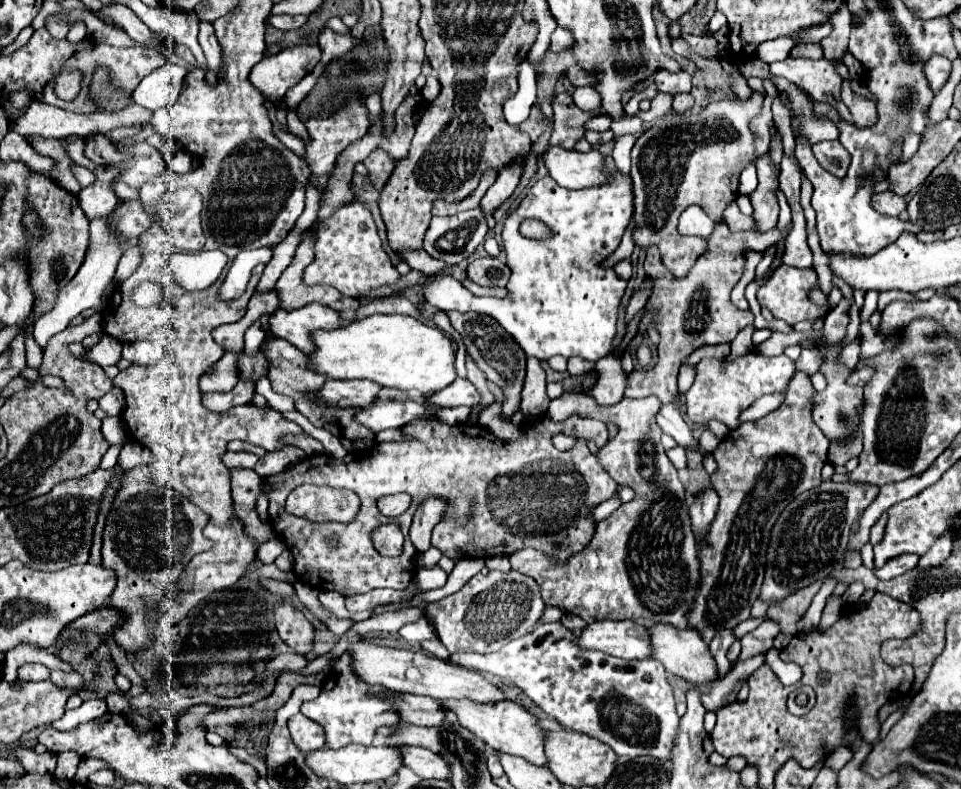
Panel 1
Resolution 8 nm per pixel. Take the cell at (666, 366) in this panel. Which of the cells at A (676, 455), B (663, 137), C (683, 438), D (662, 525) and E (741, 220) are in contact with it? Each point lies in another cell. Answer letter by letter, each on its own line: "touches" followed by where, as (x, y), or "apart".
A: apart
B: touches (669, 270)
C: touches (672, 402)
D: touches (645, 396)
E: touches (736, 231)

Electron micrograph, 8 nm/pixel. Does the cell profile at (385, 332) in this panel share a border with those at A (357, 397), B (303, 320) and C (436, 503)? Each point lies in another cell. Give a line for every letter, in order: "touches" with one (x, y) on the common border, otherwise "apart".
A: touches (356, 379)
B: touches (320, 329)
C: apart

